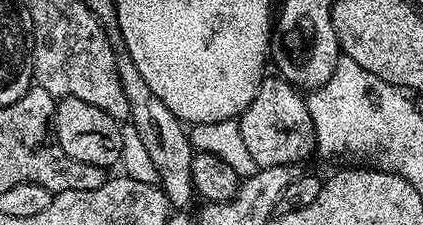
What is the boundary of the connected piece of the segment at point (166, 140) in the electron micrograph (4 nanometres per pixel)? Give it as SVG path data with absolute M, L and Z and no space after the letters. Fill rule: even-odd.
M127 56L117 57L118 76L122 80L124 95L128 101L128 118L131 125L136 126L146 150L153 160L159 178L158 185L168 197L168 205L172 208L188 208L194 199L192 189L192 156L194 149L185 123L180 121L166 104L150 90L150 84L142 80L142 72L134 68L132 59Z

